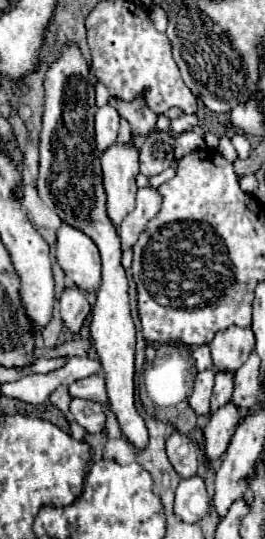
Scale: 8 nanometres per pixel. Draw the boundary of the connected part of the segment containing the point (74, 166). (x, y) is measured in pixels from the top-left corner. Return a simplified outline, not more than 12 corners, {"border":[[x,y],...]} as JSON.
{"border":[[77,45],[45,75],[37,189],[101,253],[91,339],[143,449],[135,325],[105,207],[95,89]]}

